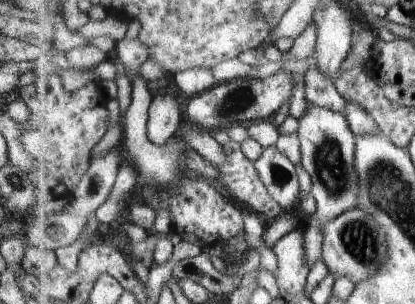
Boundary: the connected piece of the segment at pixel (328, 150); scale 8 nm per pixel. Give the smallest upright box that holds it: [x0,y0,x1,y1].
[298,105,360,267]

